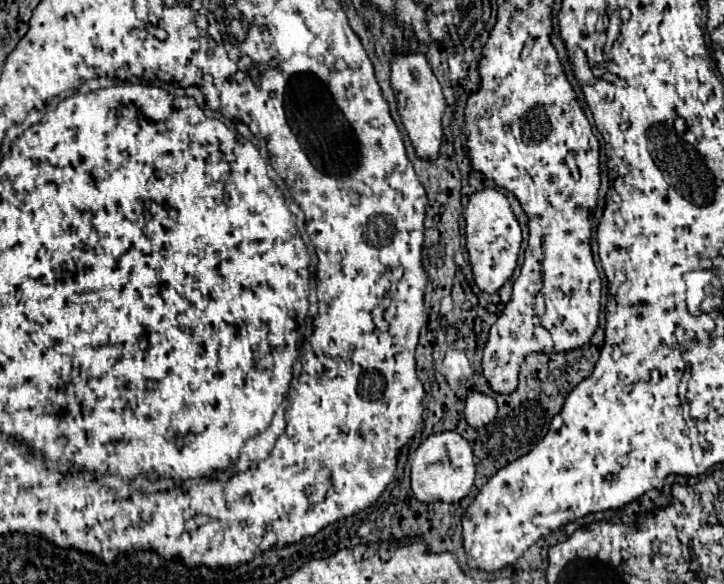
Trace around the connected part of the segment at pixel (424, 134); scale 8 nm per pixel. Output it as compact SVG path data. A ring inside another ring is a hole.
M422 54L396 56L392 60L392 88L398 100L398 114L416 150L416 156L422 160L436 160L440 156L440 146L444 140L442 118L446 112L446 100L436 76L428 66L428 60Z

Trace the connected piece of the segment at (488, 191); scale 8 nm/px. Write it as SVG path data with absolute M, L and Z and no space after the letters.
M482 188L474 192L464 210L464 218L466 218L466 248L470 254L474 280L480 290L492 294L512 276L516 268L522 244L520 224L512 212L508 198L498 188Z

